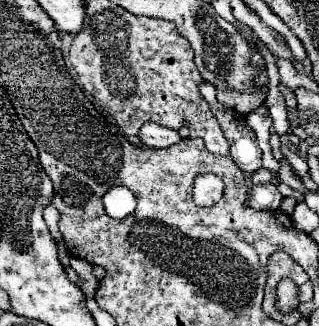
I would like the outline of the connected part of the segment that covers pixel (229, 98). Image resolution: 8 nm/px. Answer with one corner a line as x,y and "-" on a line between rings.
262,68
260,76
258,76
258,88
252,94
240,94
240,92
232,92
232,90
218,90
218,100
224,106
234,108
242,116
246,116
252,110
256,110
260,104
264,104
266,92
268,92
268,76
266,76
266,68

